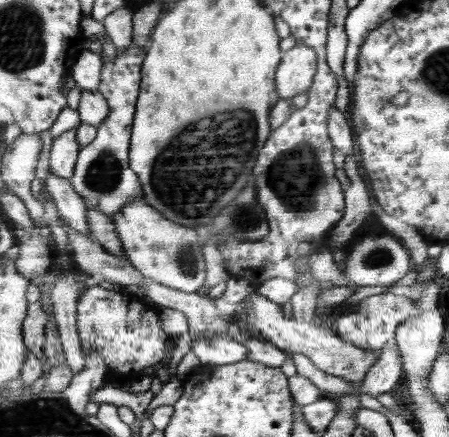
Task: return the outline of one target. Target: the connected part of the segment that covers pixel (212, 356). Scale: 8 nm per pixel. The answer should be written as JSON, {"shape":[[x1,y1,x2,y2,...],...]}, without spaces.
{"shape":[[231,337,215,339,215,341,197,340,193,351,201,364,211,366,225,365,244,361,248,356,246,345,233,341]]}

